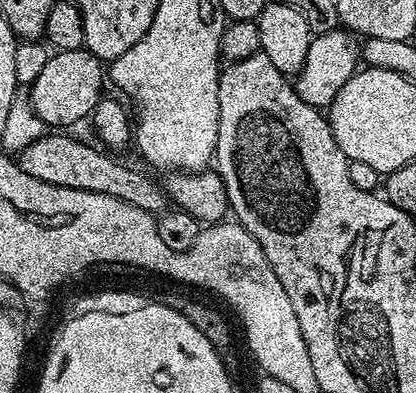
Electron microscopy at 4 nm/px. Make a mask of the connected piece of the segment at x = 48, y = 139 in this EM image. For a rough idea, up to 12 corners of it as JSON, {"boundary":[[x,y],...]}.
{"boundary":[[71,133],[19,152],[29,177],[117,197],[154,216],[167,193]]}

